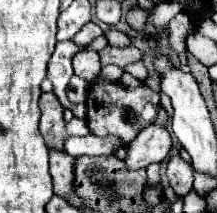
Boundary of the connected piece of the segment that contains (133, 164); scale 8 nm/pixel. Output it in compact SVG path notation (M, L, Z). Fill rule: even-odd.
M147 126L127 148L127 170L141 170L149 164L161 162L171 150L171 136L163 126Z

